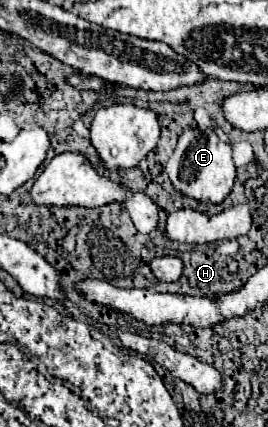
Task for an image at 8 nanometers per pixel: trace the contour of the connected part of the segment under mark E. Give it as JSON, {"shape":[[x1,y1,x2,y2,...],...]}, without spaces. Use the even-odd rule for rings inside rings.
{"shape":[[190,126,178,138,174,154,170,156,170,160,166,164,166,172,168,172,168,178,172,180,174,188,178,192,182,192,184,196,220,204,230,194,230,190,234,186,234,178,236,178,236,166,232,162,232,146,228,140,218,138,214,126,206,128,204,134,200,134,200,130,196,126]]}

